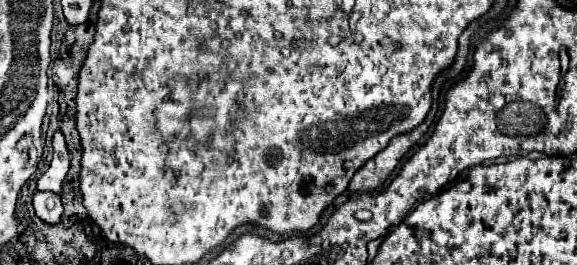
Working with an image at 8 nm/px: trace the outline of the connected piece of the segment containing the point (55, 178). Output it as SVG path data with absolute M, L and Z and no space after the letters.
M57 130L53 134L53 160L47 172L37 180L37 190L49 190L59 194L67 170L69 170L69 150L65 144L65 136Z

